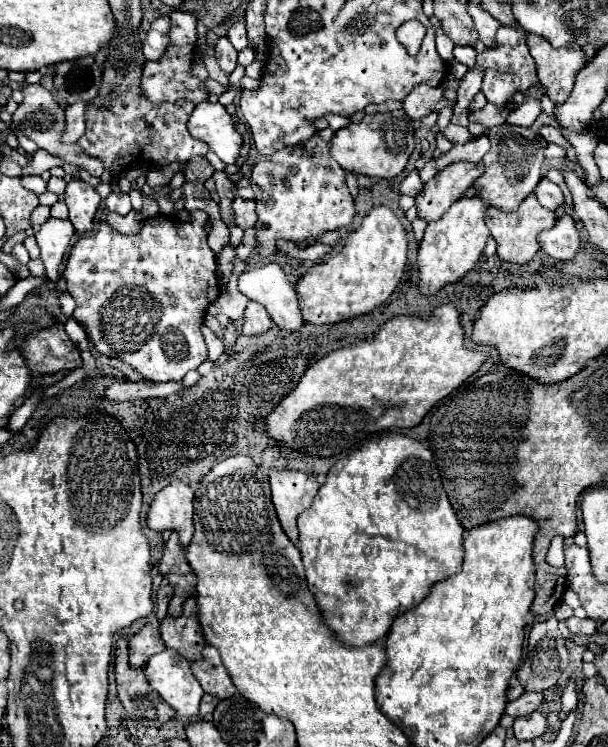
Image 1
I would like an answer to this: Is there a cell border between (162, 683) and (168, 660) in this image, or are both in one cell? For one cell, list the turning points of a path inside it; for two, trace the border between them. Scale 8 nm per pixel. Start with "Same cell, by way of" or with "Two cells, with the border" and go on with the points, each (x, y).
Same cell, by way of (165, 673)

